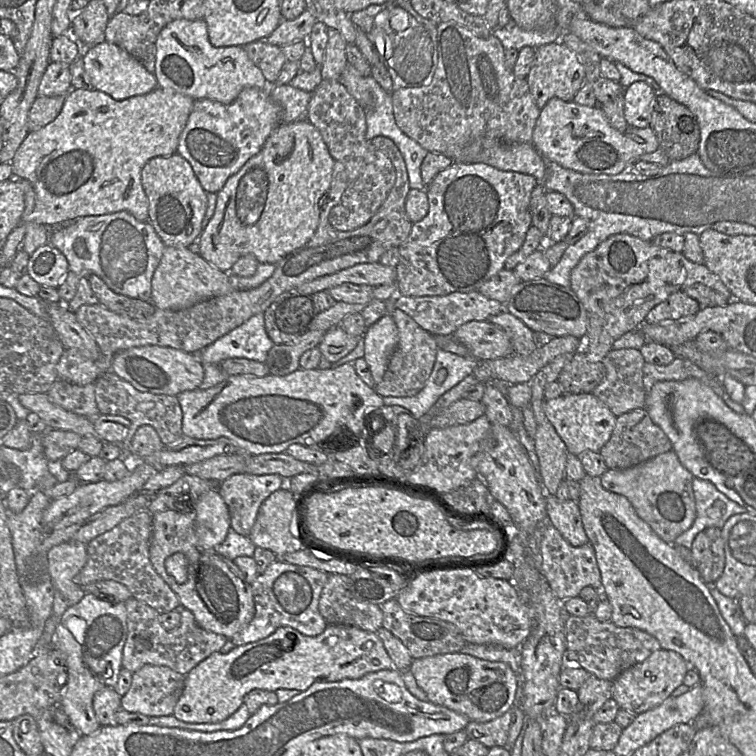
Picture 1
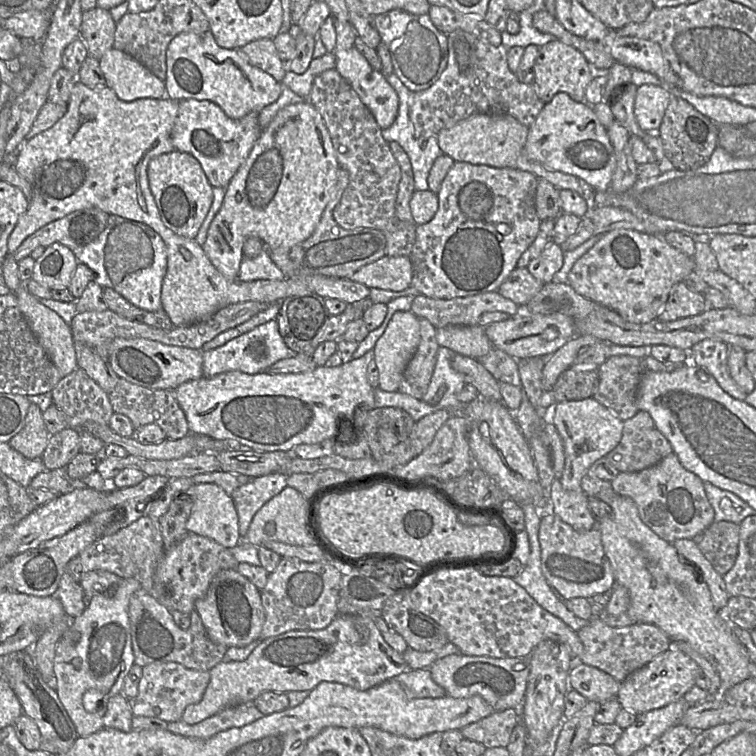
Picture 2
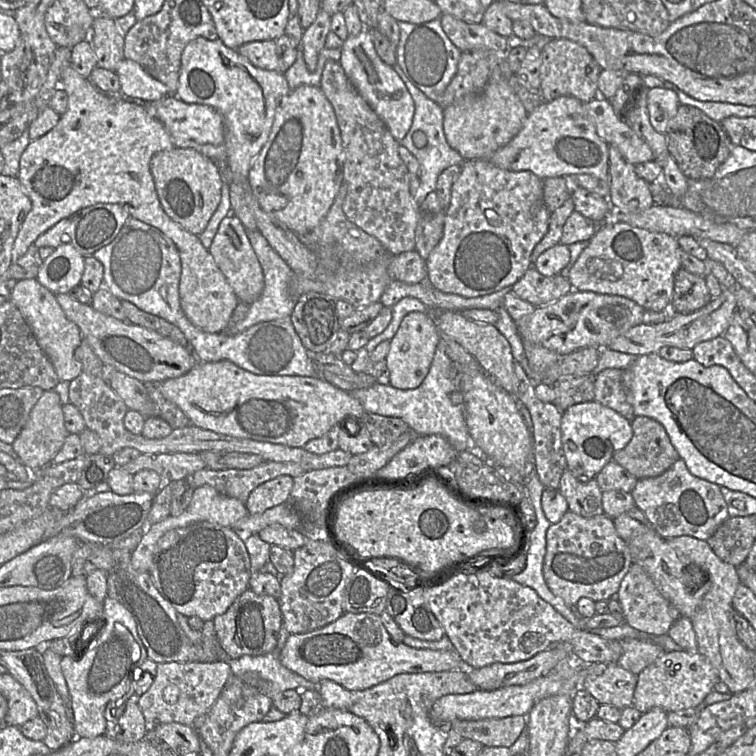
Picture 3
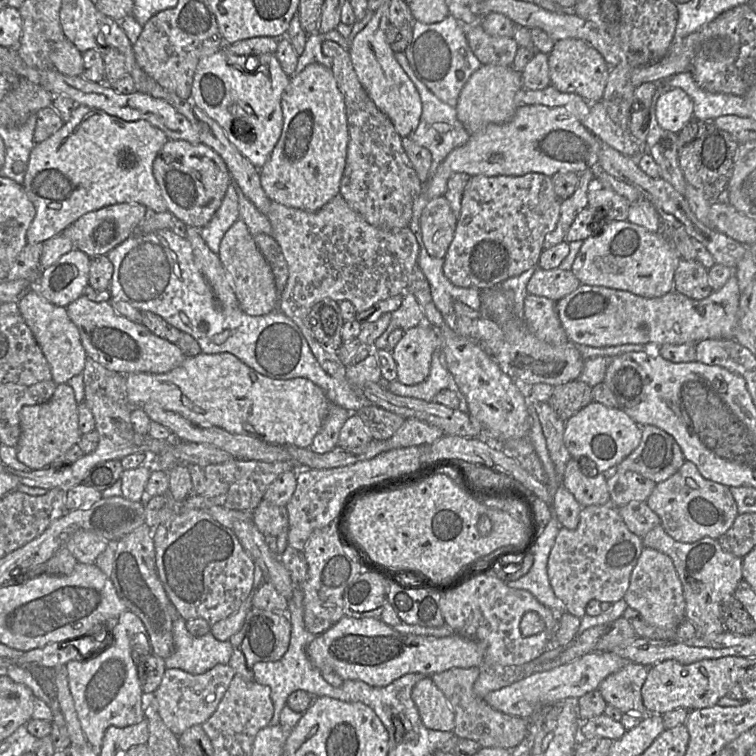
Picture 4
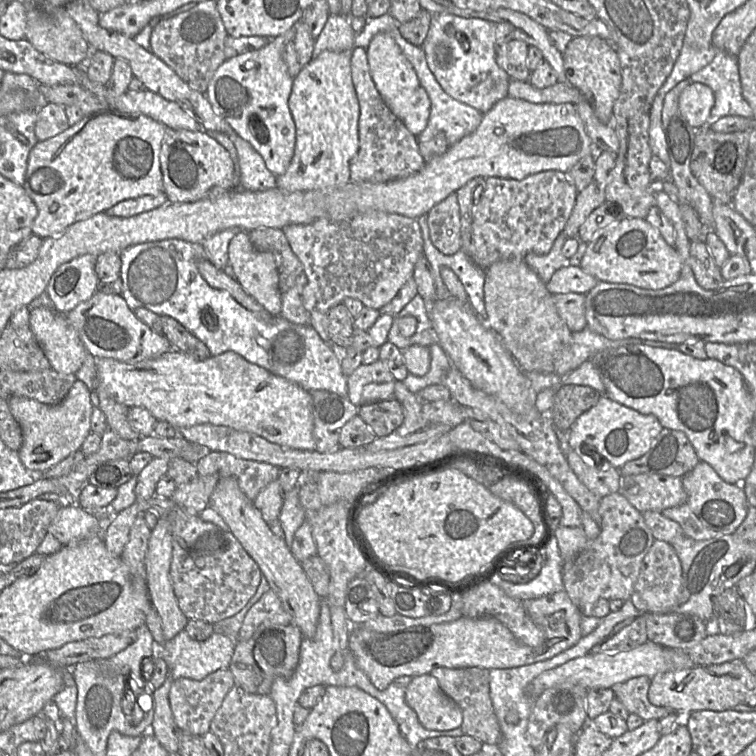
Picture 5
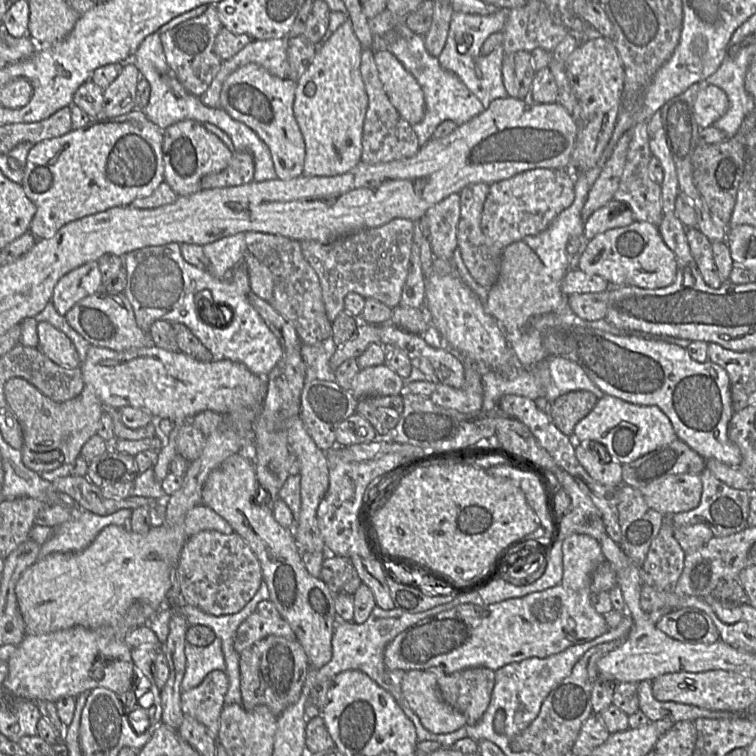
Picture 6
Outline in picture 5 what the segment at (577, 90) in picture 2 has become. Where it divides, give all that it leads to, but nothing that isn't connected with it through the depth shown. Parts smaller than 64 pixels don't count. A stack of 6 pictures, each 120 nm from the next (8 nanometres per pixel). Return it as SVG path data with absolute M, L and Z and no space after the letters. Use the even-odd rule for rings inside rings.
M576 37L567 45L563 53L563 65L567 81L578 89L592 106L596 117L604 124L612 123L613 106L619 96L621 87L621 66L617 52L611 42L599 37Z

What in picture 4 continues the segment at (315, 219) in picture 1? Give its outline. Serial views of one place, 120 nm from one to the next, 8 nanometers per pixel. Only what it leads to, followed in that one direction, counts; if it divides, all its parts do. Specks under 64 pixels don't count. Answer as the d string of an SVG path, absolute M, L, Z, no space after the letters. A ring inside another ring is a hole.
M312 63L291 80L282 94L283 127L266 163L260 169L260 182L271 201L305 211L317 211L340 194L349 141L345 102L330 68ZM237 220L223 236L218 257L231 279L239 307L243 312L251 316L263 316L279 310L279 292L271 267L242 220Z

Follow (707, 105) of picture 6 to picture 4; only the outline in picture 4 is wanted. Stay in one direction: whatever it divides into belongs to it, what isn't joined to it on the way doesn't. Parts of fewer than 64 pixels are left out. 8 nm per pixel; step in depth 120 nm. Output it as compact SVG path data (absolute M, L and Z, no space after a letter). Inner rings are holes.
M670 88L662 93L655 108L658 124L664 130L678 133L694 118L694 105L690 96L680 88Z

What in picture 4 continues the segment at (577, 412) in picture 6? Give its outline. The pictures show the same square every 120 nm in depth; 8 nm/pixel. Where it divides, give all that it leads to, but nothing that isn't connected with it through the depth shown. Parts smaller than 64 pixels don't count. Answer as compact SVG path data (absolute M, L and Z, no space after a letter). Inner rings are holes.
M574 380L555 386L548 403L555 413L566 422L592 401L592 387L580 380Z

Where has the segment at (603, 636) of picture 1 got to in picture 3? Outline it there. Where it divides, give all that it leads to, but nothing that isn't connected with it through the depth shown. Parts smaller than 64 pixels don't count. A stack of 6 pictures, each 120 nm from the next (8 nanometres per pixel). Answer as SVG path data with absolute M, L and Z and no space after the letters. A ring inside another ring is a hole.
M623 639L621 644L622 654L617 664L636 675L666 653L659 645L639 639Z

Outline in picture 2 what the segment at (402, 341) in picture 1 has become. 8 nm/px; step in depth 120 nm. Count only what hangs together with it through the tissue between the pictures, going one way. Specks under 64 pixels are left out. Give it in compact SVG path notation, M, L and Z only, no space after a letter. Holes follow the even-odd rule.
M419 318L420 342L407 364L398 392L422 399L428 389L440 347L436 339L436 328L425 318Z

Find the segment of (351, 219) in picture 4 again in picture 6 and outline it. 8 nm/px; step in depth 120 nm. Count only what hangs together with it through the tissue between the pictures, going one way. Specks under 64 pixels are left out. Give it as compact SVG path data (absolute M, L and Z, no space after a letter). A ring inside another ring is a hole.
M400 218L328 244L314 240L300 241L303 256L318 275L329 321L333 322L345 309L344 300L350 292L358 293L365 299L374 298L392 309L398 306L409 272L413 231L413 221Z

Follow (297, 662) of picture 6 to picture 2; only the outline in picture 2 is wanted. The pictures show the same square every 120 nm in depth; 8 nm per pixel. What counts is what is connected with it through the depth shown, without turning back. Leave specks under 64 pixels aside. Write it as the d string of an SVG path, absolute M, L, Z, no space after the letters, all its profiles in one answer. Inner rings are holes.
M237 569L218 572L213 577L205 596L195 601L194 608L209 638L227 648L244 647L256 641L265 621L260 590Z

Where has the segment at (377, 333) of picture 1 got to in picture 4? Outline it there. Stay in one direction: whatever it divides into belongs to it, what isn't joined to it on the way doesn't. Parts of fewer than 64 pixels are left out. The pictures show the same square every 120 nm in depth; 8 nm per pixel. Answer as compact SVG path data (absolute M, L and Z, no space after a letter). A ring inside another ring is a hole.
M415 326L391 352L397 367L397 380L404 385L423 382L429 375L433 352L441 348L441 335L430 326Z

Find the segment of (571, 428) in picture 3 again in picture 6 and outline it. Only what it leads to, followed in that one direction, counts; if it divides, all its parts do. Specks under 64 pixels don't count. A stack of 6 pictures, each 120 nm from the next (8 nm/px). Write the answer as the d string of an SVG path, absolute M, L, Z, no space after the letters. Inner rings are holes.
M604 395L593 410L575 426L573 434L580 441L603 444L611 461L626 464L669 444L678 437L669 418L657 406L641 406L620 398Z

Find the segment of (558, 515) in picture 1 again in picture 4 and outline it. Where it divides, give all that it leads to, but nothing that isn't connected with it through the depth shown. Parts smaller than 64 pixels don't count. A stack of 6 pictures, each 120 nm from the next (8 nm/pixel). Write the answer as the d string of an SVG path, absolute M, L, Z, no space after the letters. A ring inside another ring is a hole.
M571 458L566 465L562 486L566 488L582 507L610 504L606 473L594 477L583 474L579 461Z

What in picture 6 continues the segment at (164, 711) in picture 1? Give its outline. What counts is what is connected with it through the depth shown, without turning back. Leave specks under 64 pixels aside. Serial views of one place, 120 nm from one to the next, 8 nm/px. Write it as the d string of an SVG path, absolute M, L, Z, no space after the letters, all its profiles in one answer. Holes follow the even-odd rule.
M214 670L198 686L181 693L183 715L203 724L216 740L228 686L226 672Z

